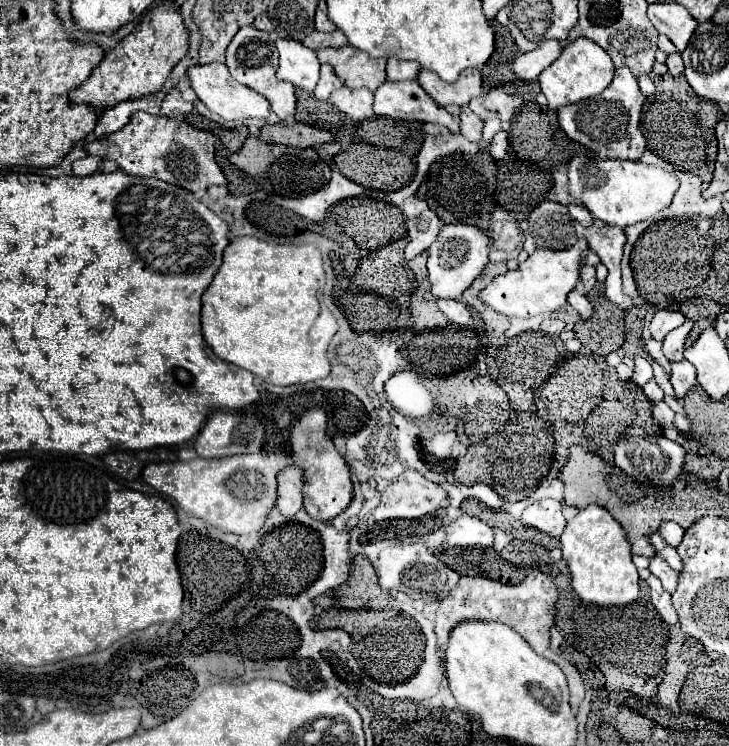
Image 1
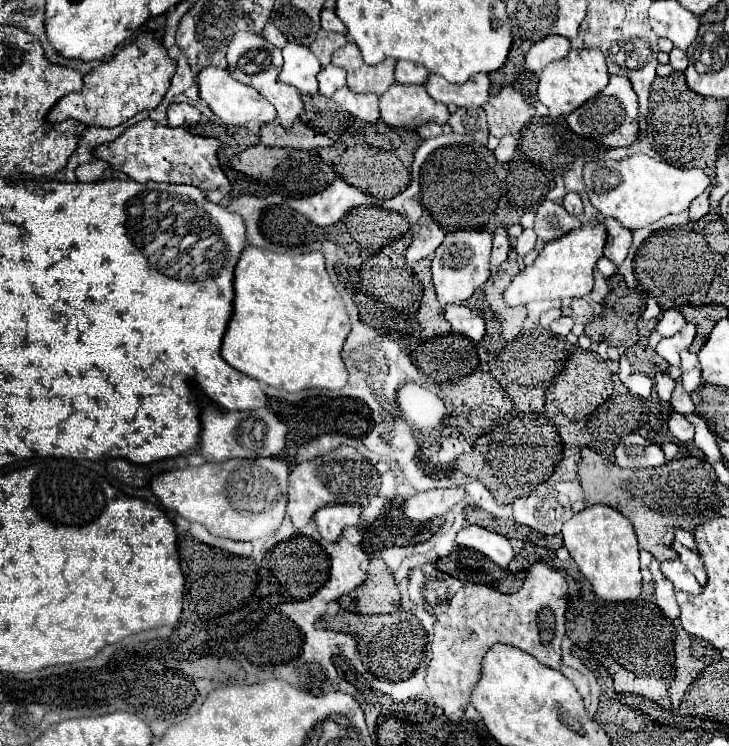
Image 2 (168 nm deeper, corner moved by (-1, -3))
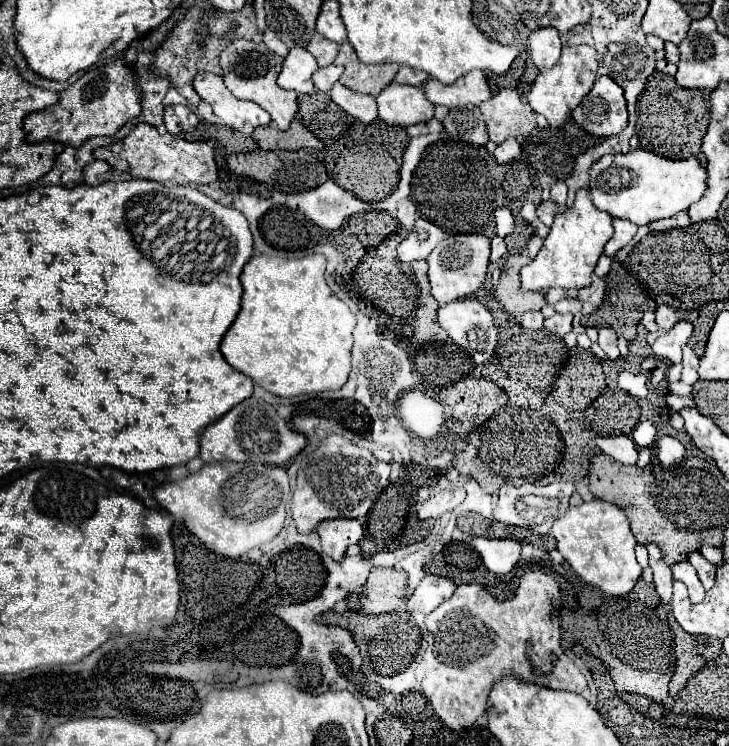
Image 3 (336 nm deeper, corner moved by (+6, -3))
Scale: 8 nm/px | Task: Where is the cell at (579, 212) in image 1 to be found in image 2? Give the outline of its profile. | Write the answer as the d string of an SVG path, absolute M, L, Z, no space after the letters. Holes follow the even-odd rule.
M568 193L564 197L564 209L568 209L568 213L580 217L582 215L582 201L580 201L580 195L578 193Z

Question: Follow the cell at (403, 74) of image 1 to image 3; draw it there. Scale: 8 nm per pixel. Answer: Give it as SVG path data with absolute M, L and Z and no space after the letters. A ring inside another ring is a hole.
M401 67L395 75L395 83L407 83L407 85L423 85L423 81L427 81L429 75L425 71L419 71L419 69L413 69L413 67Z

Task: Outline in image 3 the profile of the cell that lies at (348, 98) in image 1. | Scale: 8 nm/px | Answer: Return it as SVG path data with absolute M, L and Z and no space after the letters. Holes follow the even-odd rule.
M335 83L331 87L329 95L343 111L351 113L355 119L359 119L363 123L373 123L377 119L377 105L371 95L355 93L355 91L343 87L341 83Z

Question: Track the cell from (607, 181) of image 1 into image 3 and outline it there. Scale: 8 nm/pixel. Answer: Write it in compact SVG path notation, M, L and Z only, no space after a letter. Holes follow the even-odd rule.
M635 149L625 155L603 155L601 159L597 159L589 169L589 195L593 205L601 211L607 211L611 217L627 219L633 221L635 225L649 225L657 219L673 217L679 211L687 209L691 203L699 201L705 191L705 179L707 179L707 171L699 165L695 157L677 161L677 159L665 159L653 155L643 149Z

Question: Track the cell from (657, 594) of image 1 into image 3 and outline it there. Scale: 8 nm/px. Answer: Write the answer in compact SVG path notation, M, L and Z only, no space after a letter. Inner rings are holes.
M647 545L649 549L649 566L653 572L653 582L655 591L661 593L661 602L669 604L672 600L673 593L673 576L669 565L663 563L663 555L657 545Z

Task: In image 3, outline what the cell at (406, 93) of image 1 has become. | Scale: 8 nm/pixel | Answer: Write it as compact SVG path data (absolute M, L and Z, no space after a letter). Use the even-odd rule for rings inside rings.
M387 85L379 97L379 119L387 125L409 127L415 123L425 123L433 119L433 103L425 97L421 87L413 85Z

